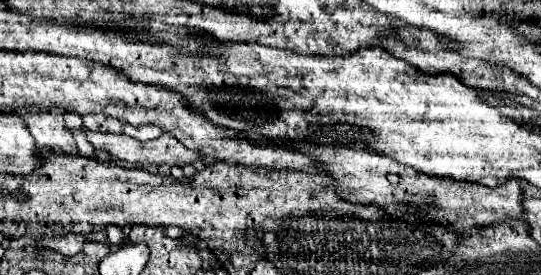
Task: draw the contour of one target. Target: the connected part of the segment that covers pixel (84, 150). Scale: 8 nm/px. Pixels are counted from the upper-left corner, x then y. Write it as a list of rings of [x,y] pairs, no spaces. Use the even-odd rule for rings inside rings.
[[[75,128],[72,130],[72,134],[80,155],[83,157],[91,158],[94,154],[94,148],[85,138],[83,130],[81,128]]]

